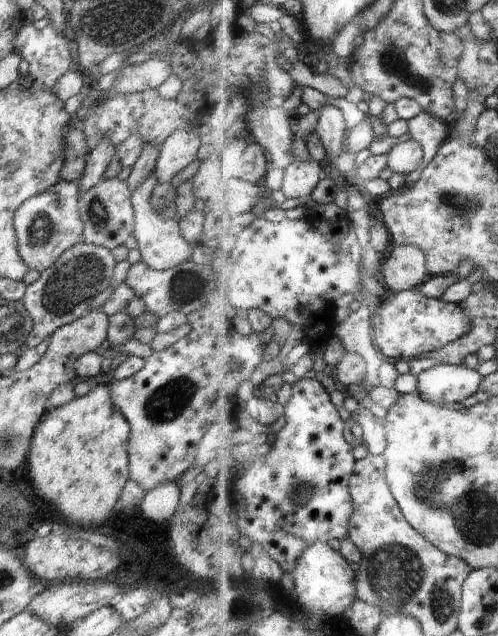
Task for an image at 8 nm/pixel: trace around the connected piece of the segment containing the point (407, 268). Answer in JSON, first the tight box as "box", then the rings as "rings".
{"box":[384,245,430,293],"rings":[[[416,245],[398,247],[384,265],[386,283],[394,293],[416,289],[418,285],[426,283],[428,275],[430,273],[426,267],[426,255]]]}

